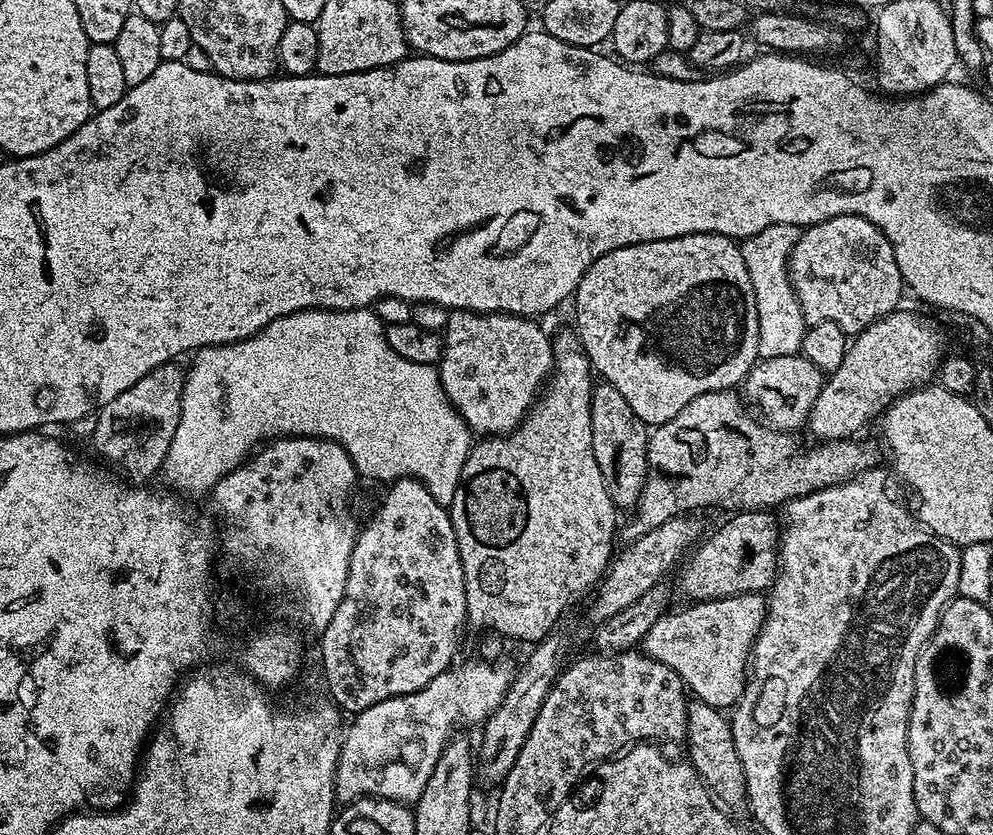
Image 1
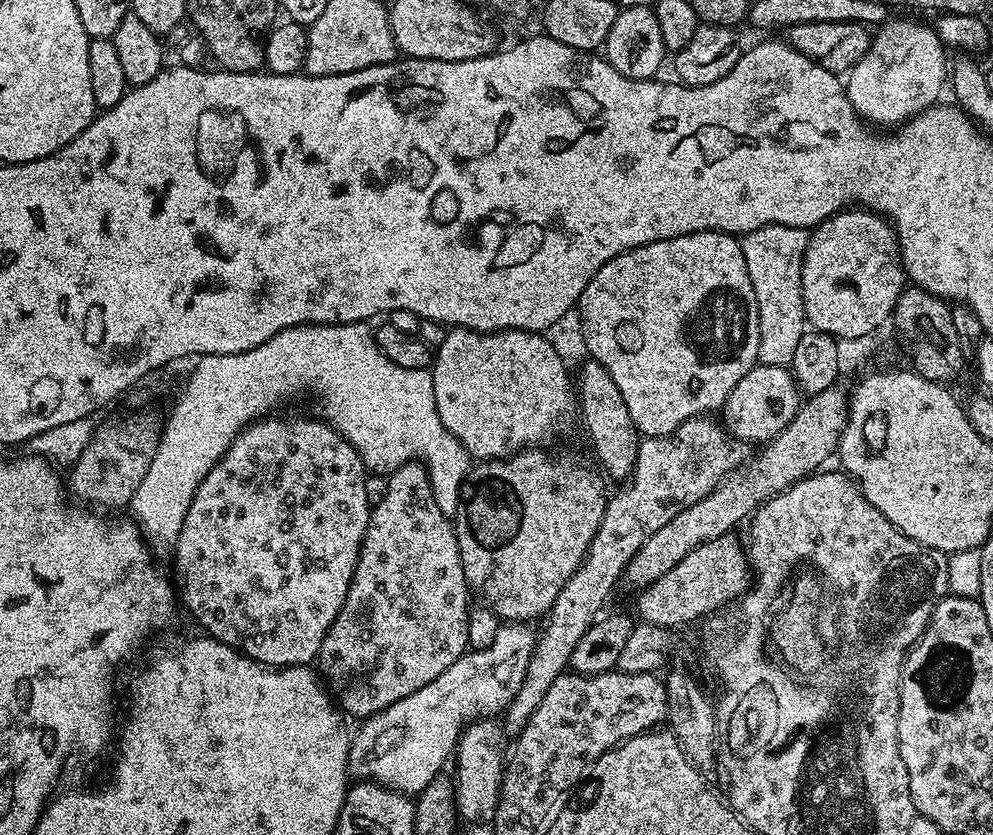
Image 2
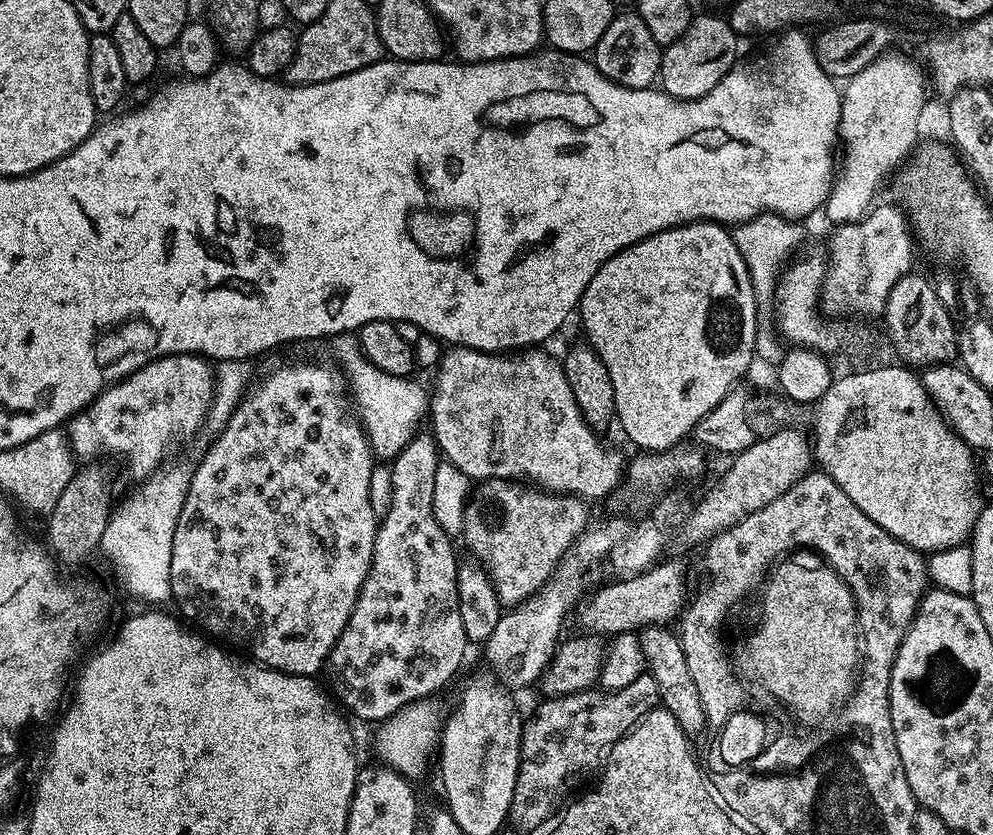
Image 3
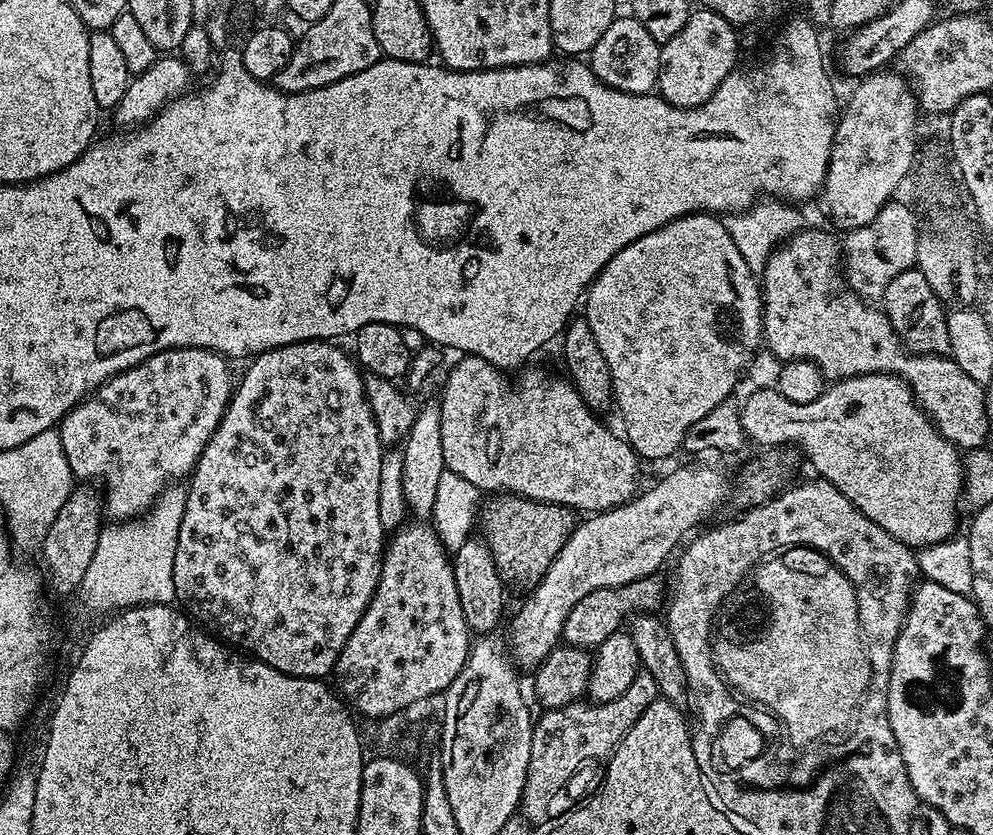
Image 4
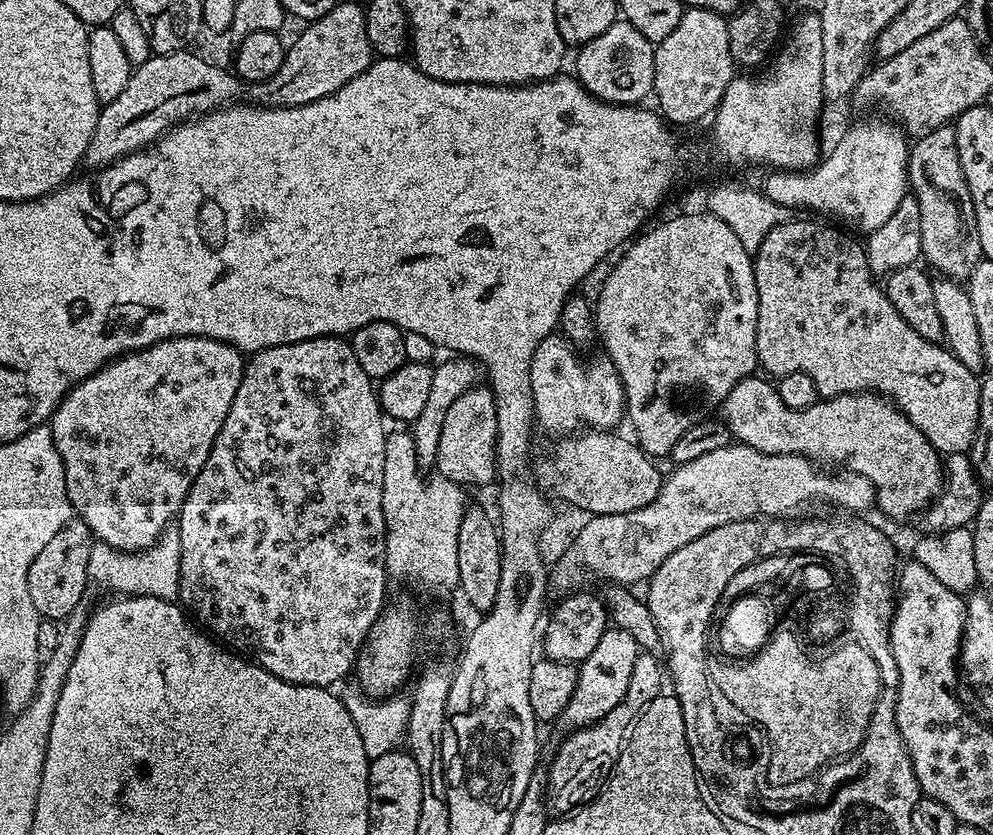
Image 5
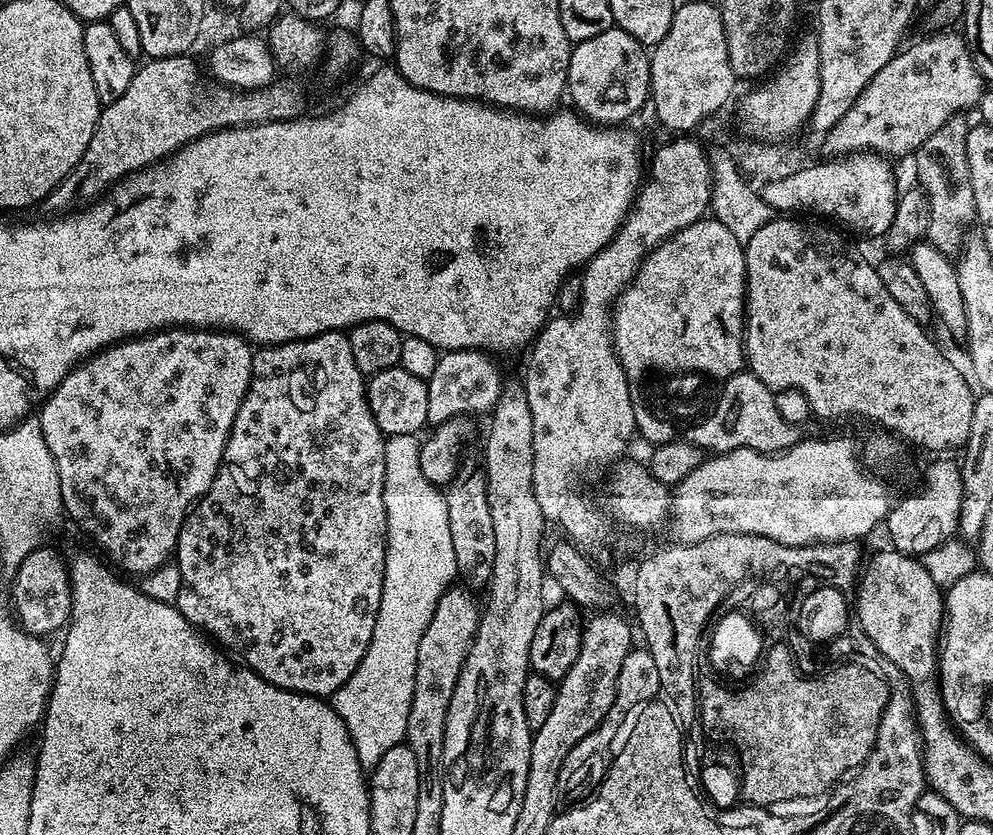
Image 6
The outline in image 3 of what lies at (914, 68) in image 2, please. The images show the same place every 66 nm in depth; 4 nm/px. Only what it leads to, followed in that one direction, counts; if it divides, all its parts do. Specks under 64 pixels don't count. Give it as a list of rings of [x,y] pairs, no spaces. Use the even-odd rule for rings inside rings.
[[[889,50],[880,56],[874,62],[870,62],[870,66],[866,66],[866,70],[858,70],[858,74],[854,74],[843,85],[842,99],[840,102],[840,133],[844,145],[846,144],[846,152],[842,154],[842,165],[838,177],[833,181],[832,193],[828,195],[828,203],[824,205],[822,212],[823,215],[828,215],[833,220],[833,225],[839,226],[842,224],[852,224],[856,220],[860,220],[863,216],[867,216],[870,209],[873,207],[874,201],[877,199],[876,191],[880,188],[880,183],[887,178],[890,169],[894,165],[901,163],[904,159],[909,157],[909,154],[917,147],[918,139],[916,140],[916,131],[920,128],[920,115],[924,112],[924,80],[926,84],[926,72],[923,67],[919,68],[914,61],[908,56],[903,56],[900,52]]]

